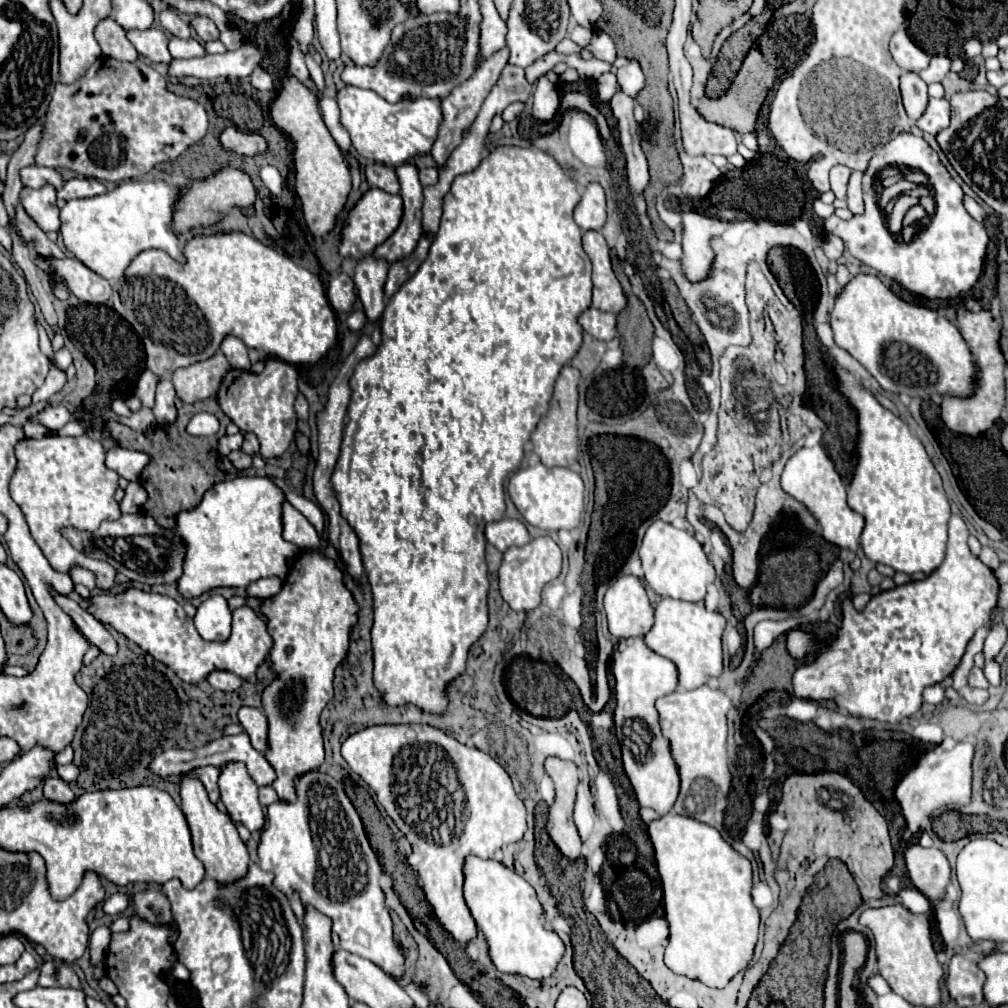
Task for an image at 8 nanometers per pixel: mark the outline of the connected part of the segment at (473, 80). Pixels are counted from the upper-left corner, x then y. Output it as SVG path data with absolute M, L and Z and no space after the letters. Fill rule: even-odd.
M504 46L500 52L494 52L490 58L480 60L476 72L462 86L458 86L456 90L452 90L450 96L446 96L442 100L444 122L442 122L442 128L440 128L440 136L438 136L438 140L436 140L434 148L432 148L432 158L434 158L434 162L436 162L438 168L442 168L446 164L448 156L452 154L452 150L462 142L466 128L470 128L470 124L478 116L478 110L480 110L482 102L486 100L486 96L492 90L492 86L498 82L498 78L500 78L500 74L502 74L502 70L504 70L506 64L508 64L508 46Z

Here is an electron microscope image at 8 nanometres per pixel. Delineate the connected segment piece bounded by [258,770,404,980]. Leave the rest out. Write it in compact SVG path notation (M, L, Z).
M310 772L296 780L298 798L296 802L274 802L268 806L268 824L262 830L262 840L258 846L260 868L274 872L274 886L286 896L294 890L300 894L302 904L314 906L318 912L334 920L332 930L340 936L340 948L372 960L386 974L400 980L404 976L404 956L396 950L392 920L384 904L384 894L378 884L382 866L368 842L362 820L344 792L344 786L328 774Z

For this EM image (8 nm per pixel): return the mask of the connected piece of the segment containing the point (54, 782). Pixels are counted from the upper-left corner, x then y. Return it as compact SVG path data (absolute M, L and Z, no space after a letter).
M46 778L44 780L44 798L52 800L56 804L70 804L72 800L76 800L70 786L60 778Z

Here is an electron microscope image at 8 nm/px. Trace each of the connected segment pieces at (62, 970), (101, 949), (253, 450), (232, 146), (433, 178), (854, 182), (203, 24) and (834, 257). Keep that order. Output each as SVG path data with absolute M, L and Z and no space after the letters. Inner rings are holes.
M52 960L52 962L44 962L40 966L40 986L72 986L72 988L80 988L80 980L76 976L76 972L62 960Z
M100 926L90 934L90 958L92 958L92 966L102 964L110 946L110 938L112 932L108 926Z
M244 434L244 444L242 444L242 448L240 448L240 450L242 450L242 452L246 452L248 456L258 454L258 450L260 450L258 438L256 438L254 434Z
M230 126L222 132L220 142L226 150L232 150L236 154L246 154L246 156L256 156L260 152L258 144L268 144L264 136L258 132L240 132L236 126Z
M422 168L420 170L420 184L426 186L434 186L438 182L438 170L436 168Z
M852 172L850 184L848 184L848 208L852 214L864 212L862 202L862 172Z
M198 16L198 18L194 18L194 20L192 20L192 26L194 26L194 30L198 32L198 36L200 36L204 42L220 38L220 32L218 32L216 24L214 24L212 20L204 18L204 16Z
M827 235L822 245L825 255L831 261L837 261L844 252L844 242L834 235Z

